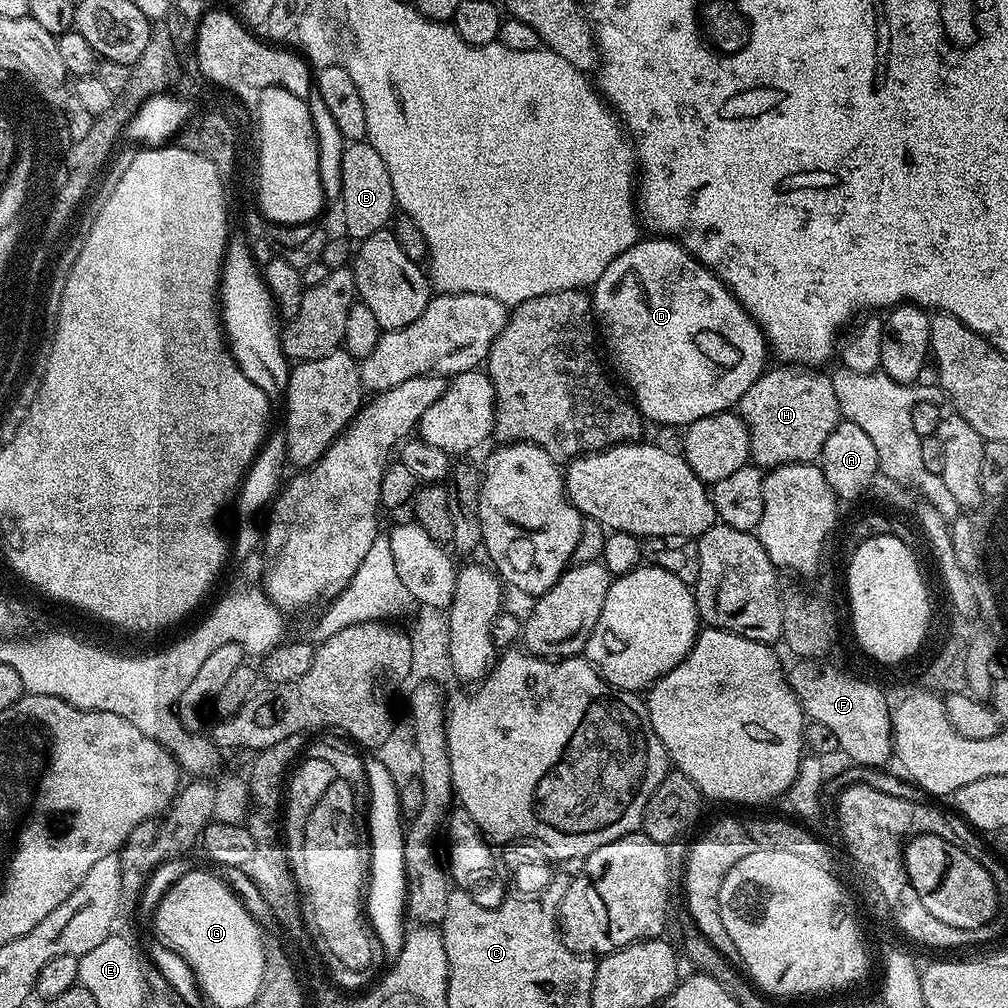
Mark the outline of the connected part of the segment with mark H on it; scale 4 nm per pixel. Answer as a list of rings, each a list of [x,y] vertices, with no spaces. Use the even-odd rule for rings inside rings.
[[[780,366],[761,372],[760,377],[742,394],[738,414],[750,434],[750,460],[761,470],[783,464],[811,464],[830,438],[830,430],[842,419],[838,398],[834,398],[831,375],[815,376],[804,366]]]

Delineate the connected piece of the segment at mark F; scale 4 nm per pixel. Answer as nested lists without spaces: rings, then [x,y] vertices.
[[[797,659],[795,663],[796,665],[794,665],[793,668],[790,668],[790,671],[787,673],[787,678],[789,684],[792,685],[794,694],[798,697],[798,699],[800,699],[800,705],[804,708],[805,717],[807,717],[809,721],[817,720],[818,722],[822,722],[822,726],[828,727],[829,730],[832,731],[836,737],[838,737],[840,750],[844,751],[850,756],[853,765],[859,766],[859,764],[884,764],[888,759],[891,761],[894,756],[894,749],[892,746],[892,709],[890,707],[889,697],[886,696],[881,698],[880,690],[879,692],[876,692],[876,689],[881,685],[879,683],[873,682],[872,680],[859,680],[859,678],[856,676],[847,676],[847,671],[841,670],[839,667],[837,667],[836,664],[832,662]]]

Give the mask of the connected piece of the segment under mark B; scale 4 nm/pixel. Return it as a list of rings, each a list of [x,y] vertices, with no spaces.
[[[367,142],[349,143],[342,154],[341,166],[342,184],[338,206],[344,215],[343,231],[356,242],[370,238],[370,234],[375,232],[385,231],[397,206],[390,170],[386,170],[386,162],[382,162],[378,150],[374,150],[374,146]]]

